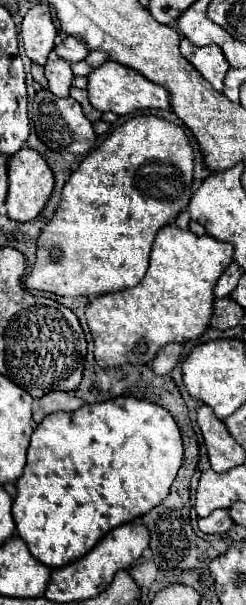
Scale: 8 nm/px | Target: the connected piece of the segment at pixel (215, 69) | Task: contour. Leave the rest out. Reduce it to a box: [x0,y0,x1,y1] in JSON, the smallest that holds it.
[181,39,229,91]

